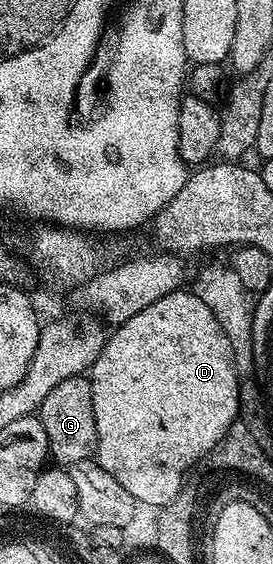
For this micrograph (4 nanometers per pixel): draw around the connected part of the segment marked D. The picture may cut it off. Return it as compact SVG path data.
M179 289L160 297L160 301L152 301L148 309L140 309L128 321L117 324L109 332L104 349L100 349L100 357L90 366L88 378L92 385L92 409L96 413L96 437L98 450L96 460L100 466L112 475L132 495L135 501L148 501L148 505L163 507L166 499L174 495L174 479L178 479L178 471L198 455L198 451L206 451L218 435L222 435L222 427L230 422L230 415L234 415L234 399L240 395L240 380L234 371L234 359L230 352L229 339L221 328L220 321L212 313L212 309L201 300L193 290Z

